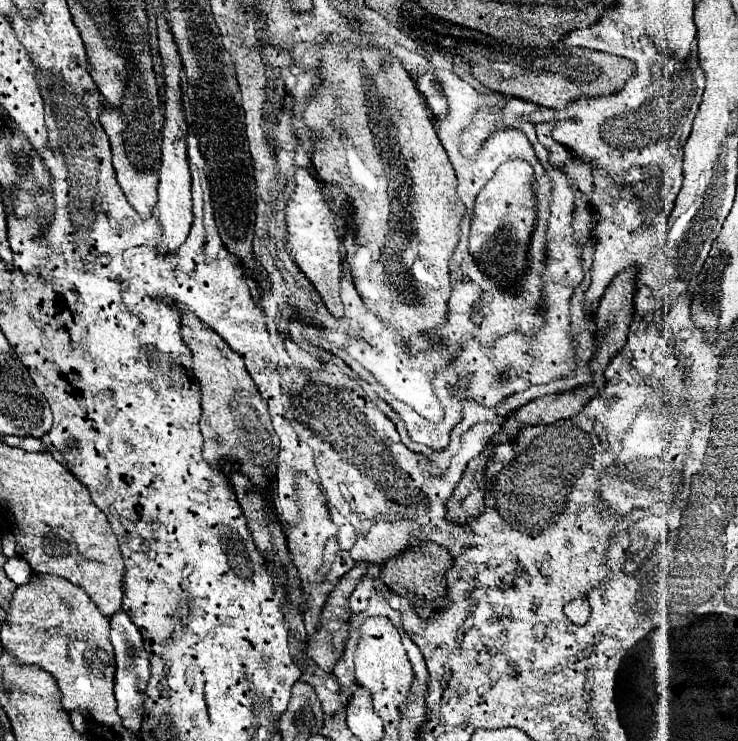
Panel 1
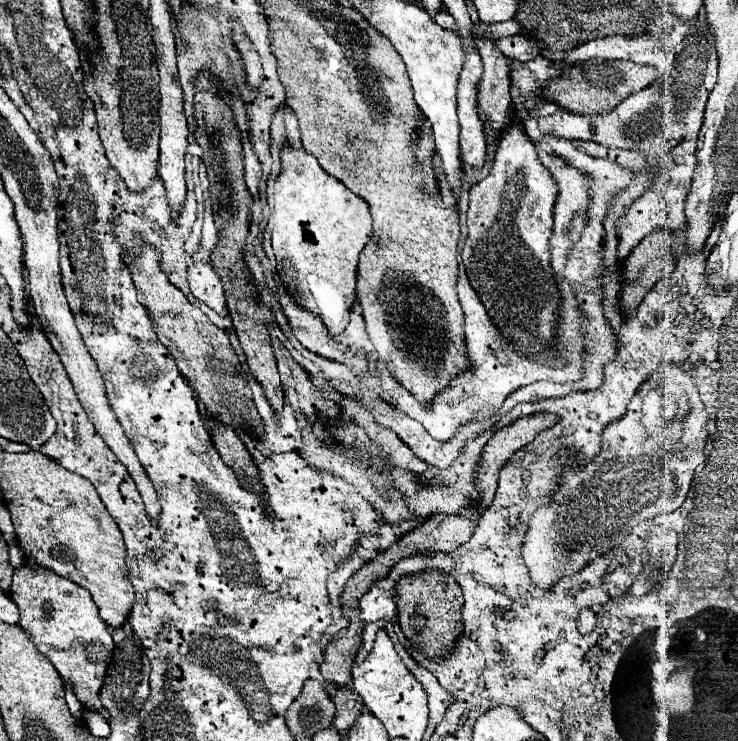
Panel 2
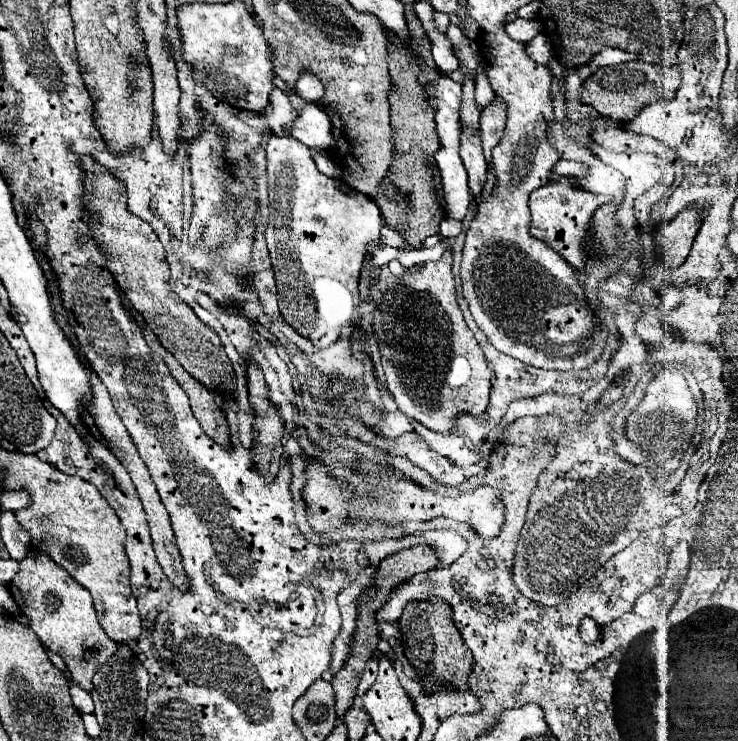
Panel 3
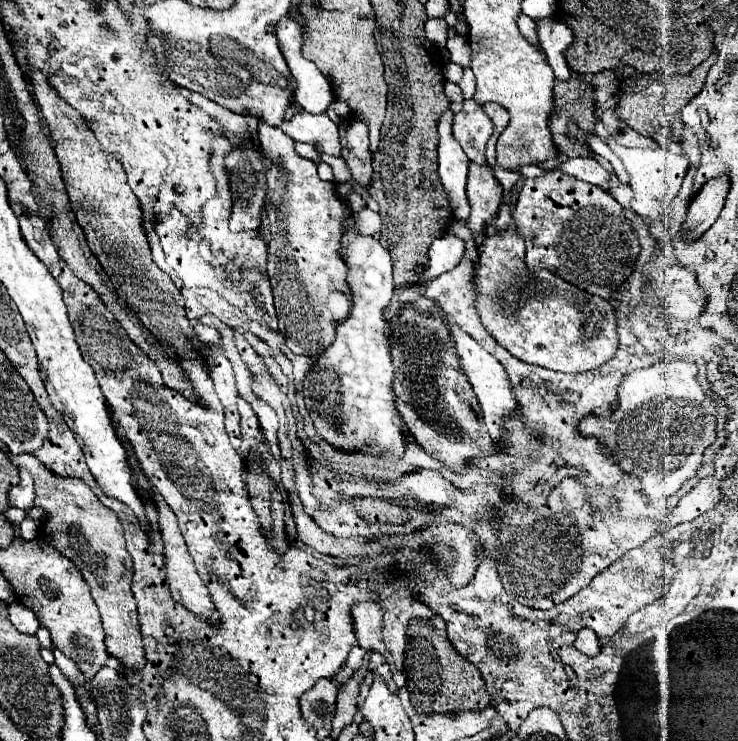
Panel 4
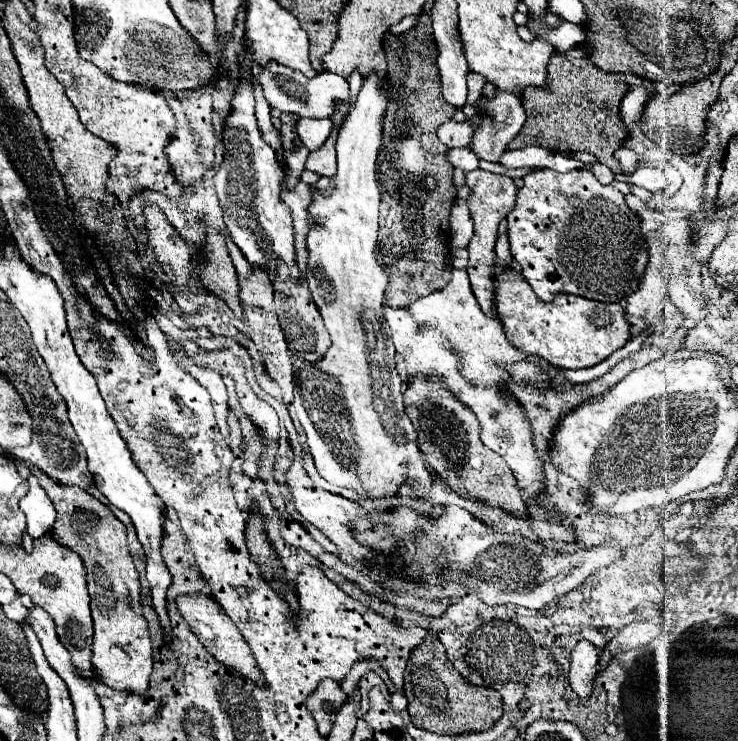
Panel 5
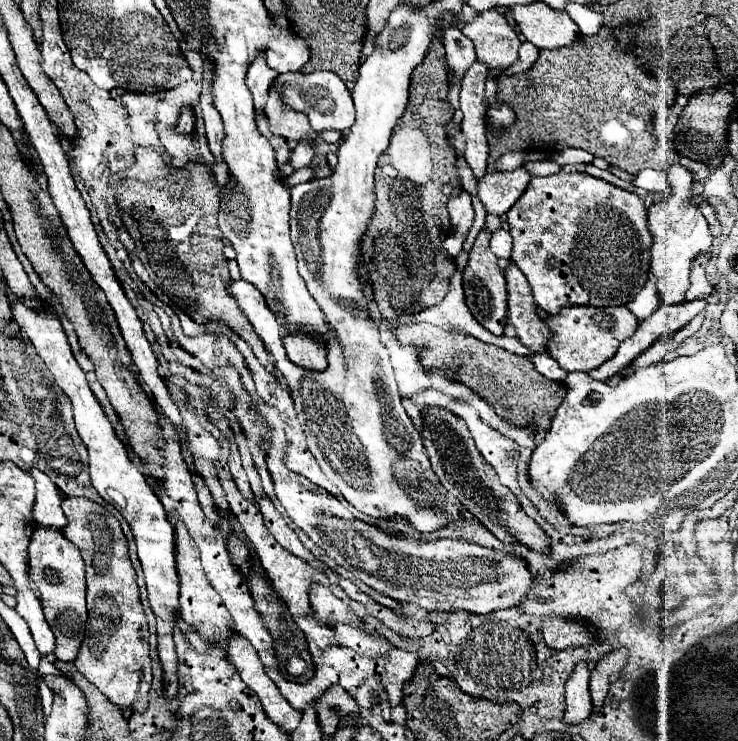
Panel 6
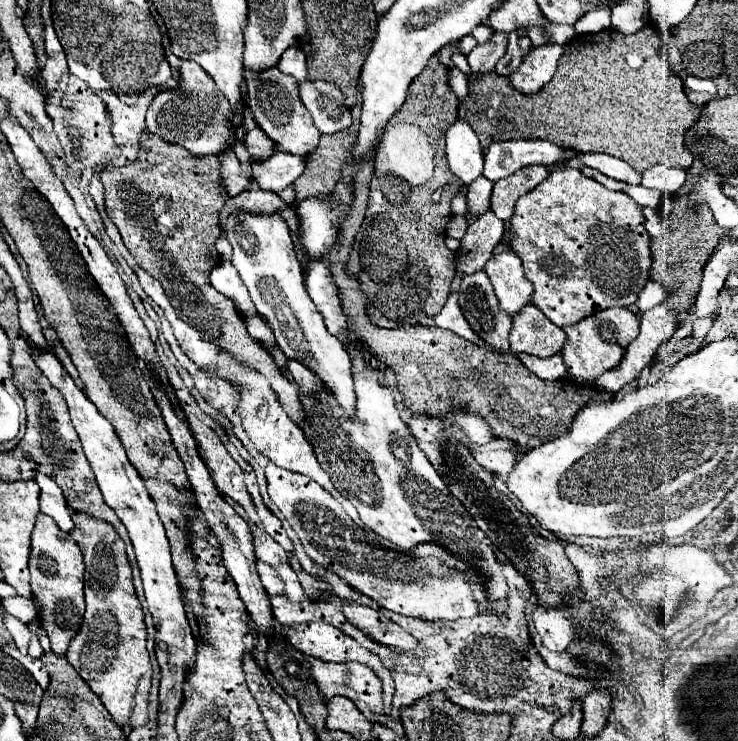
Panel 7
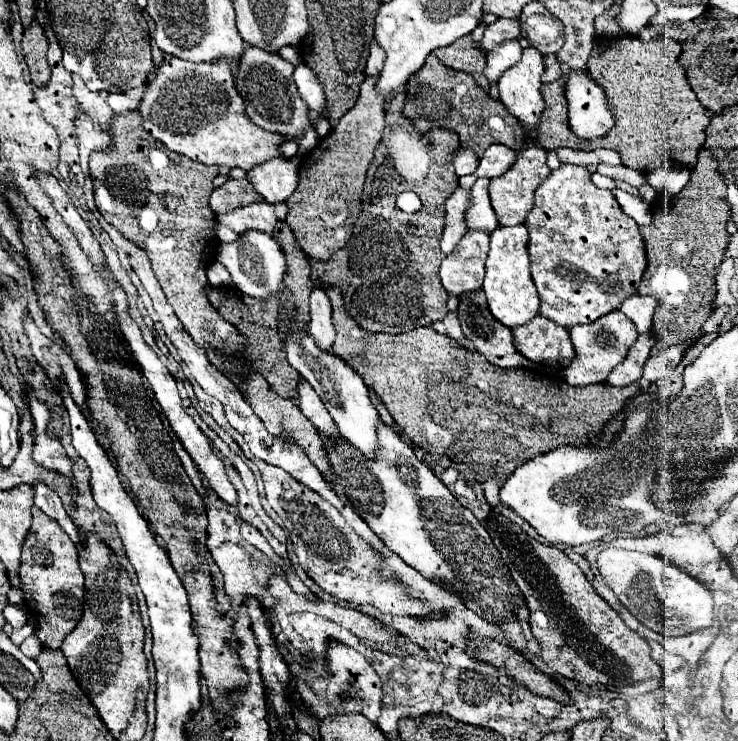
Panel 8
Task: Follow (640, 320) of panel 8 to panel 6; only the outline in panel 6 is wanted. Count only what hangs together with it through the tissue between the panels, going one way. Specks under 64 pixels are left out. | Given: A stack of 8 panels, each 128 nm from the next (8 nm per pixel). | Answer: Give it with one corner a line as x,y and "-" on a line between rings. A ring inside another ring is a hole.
674,164
668,168
668,180
670,180
670,196
648,208
648,226
654,236
652,246
652,270
656,276
656,288
660,294
660,300
664,304
672,304
678,300
684,300
686,288
688,288
688,272
692,260
710,248
710,230
706,218
698,212
698,208
692,204
692,172
686,170
680,164

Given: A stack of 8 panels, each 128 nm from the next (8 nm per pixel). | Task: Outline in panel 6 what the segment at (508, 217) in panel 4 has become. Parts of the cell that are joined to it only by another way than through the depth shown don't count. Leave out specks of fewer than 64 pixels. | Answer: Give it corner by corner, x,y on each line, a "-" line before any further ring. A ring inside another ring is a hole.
512,260
508,262
508,272
504,276
508,284
510,320
516,326
518,340
530,350
536,350
536,352
546,350
546,340
550,338
548,336
550,332
536,312
536,304
534,304
526,276
520,272
520,268

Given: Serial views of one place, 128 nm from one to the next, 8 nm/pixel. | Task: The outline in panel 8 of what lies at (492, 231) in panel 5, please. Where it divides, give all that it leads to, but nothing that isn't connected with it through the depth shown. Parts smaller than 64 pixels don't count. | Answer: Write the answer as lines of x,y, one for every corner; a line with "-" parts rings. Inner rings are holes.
528,146
518,152
516,164
504,176
490,180
490,200
500,226
516,226
524,222
528,210
532,208
534,190
548,178
548,174
550,168
546,166
546,152
538,146
-
476,290
476,292
470,292
468,296
460,298
460,304
458,304
458,318
460,318
460,324
462,324
462,332
464,336
476,346
476,350
480,354
486,356
488,362
500,366
500,368
536,368
536,364
528,362
524,356
520,356
512,344
512,330
504,328
504,324
500,324
492,312
488,312
488,302
486,302
486,296
484,296
484,290

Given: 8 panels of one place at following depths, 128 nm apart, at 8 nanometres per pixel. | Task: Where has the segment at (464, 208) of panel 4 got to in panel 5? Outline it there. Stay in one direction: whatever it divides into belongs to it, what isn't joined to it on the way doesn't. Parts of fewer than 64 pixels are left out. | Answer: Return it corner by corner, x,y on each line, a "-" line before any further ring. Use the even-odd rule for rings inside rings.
450,148
448,150
448,160
454,168
462,170
462,172
468,172
468,170
474,170
478,168
478,158
472,150
468,148

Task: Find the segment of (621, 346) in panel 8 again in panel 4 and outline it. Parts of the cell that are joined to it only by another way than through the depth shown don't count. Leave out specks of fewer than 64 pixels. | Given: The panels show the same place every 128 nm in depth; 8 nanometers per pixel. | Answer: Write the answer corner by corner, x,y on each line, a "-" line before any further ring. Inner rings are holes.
516,224
504,228
504,232
486,230
484,238
486,240
478,252
476,284
472,284
472,290
476,292
476,310
484,328
502,348
506,348
512,356
526,364
544,366
560,372
586,372
612,360
618,350
618,334
612,306
608,300
592,296
560,280
560,276
556,276
552,270
542,268
540,272
532,272
530,268
526,268
524,240
520,240

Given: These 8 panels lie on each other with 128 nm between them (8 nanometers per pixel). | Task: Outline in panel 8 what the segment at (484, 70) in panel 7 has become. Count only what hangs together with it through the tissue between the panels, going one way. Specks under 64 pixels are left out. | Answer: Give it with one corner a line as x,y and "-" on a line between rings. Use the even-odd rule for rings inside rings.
498,18
494,24
490,24
484,32
484,38
480,42
480,50
488,54
490,50
498,48
506,40
518,38
520,36
520,22
518,20
508,20
508,18

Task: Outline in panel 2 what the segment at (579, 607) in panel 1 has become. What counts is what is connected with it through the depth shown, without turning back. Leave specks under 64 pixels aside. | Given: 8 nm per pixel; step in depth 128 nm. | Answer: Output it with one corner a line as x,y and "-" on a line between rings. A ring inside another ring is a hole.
584,608
582,612
580,612
580,616
578,616
578,630
582,632
582,634
588,634
588,632
592,632
592,628
594,628
594,624
596,624
596,614
592,612
592,610
588,610
588,608

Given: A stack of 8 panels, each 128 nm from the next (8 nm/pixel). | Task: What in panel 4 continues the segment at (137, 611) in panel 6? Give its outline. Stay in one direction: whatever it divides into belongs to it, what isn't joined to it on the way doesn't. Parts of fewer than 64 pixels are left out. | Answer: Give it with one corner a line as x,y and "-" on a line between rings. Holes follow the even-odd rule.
8,454
8,458
14,462
14,466
26,468
34,478
36,504
38,504
38,508
42,508
46,512
46,522
44,522
46,524
46,538
44,540
50,540
50,544
62,556
72,560
74,566
84,576
84,580
90,584
92,598
94,598
94,602
96,602
96,606
100,610
100,616
102,616
102,626
104,626
104,634
106,634
108,652
112,656
116,656
124,666
132,666
136,670
144,668
144,648
142,648
142,634
140,634
140,624
138,624
136,600
134,600
132,590
130,590
132,560
130,560
130,554
126,552
124,530
122,530
120,518
96,498
96,494
88,488
88,484
84,484
82,480
76,480
76,478
58,478
58,476
54,476
54,472
44,468
44,464
40,464
40,460
36,460
34,454
20,454
20,456

